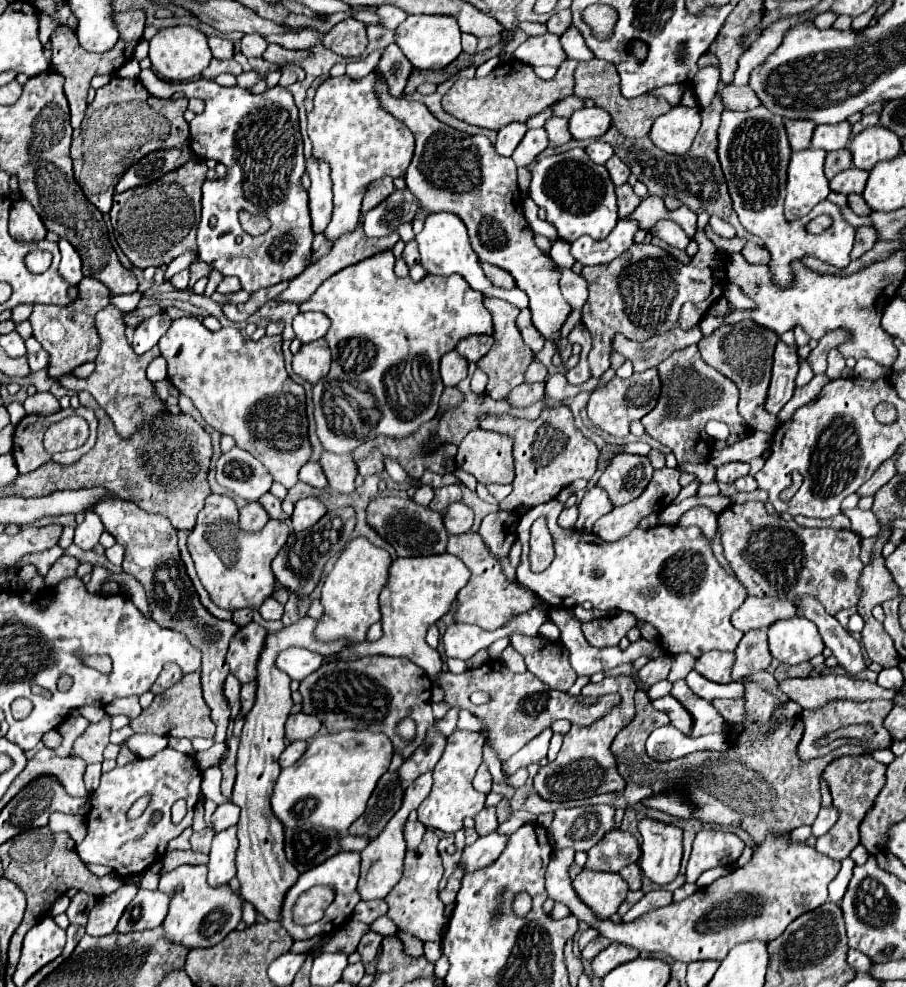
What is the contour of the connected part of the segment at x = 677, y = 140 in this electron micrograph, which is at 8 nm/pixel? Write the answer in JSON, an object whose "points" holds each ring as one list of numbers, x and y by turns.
{"points":[[674,106,668,114,656,118,650,138,668,154,686,154,700,128,700,110]]}

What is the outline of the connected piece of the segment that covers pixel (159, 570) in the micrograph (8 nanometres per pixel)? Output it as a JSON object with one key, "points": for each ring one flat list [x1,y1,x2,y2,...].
{"points":[[118,496,104,498,92,508,106,532,110,532,118,544,124,546,124,562,122,568,126,574,134,576,138,582,142,582,150,610,152,610,152,620,158,622,164,628,184,632,188,640,202,650,202,690,204,690,204,702,210,706,210,718,216,724,216,742,226,740,226,728,230,722,230,704,226,696,222,694,224,680,228,676,228,662,226,662,226,652,230,646,230,640,238,632,238,626,232,620,218,620,214,618,198,600,198,594,194,592,194,586,184,570,184,564,180,560,178,552,178,534,176,528,170,524,168,518,160,514,150,514,144,512,138,504,122,500]]}

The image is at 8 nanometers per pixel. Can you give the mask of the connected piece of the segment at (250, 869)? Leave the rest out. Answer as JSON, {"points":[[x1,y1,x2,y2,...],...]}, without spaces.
{"points":[[300,618,296,624,282,628,280,632,268,634,266,648,262,650,262,658,258,662,258,692,254,708,246,714,246,724,242,728,240,736,240,748,236,756,236,784,232,792,232,802,242,808,240,822,238,822,238,852,236,852,236,866,238,866,238,880,240,880,240,898,250,902,258,914,262,914,266,920,280,920,282,910,282,898,286,896,286,890,298,880,298,870,286,860,284,854,284,826,278,822,270,808,272,788,276,784,276,778,280,774,278,758,282,750,286,748,284,742,284,724,290,716,290,678,280,672,274,666,274,660,278,652,300,646,314,650,316,654,336,654,348,646,346,640,338,642,318,642,314,638,314,626,316,622,312,618]]}

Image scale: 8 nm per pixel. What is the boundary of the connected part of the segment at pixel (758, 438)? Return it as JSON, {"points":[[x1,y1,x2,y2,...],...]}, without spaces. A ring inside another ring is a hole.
{"points":[[754,432,750,434,746,440,726,446,724,450,714,450,710,464,712,466,720,466,724,462,734,462,734,460,742,460,742,462,750,462,754,458,758,458,764,450,770,448,770,440,772,436,766,432]]}

